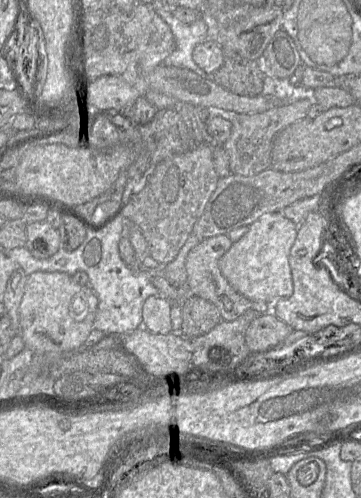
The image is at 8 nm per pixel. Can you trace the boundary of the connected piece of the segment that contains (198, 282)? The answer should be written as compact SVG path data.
M217 235L201 240L190 250L186 258L186 271L188 277L188 293L199 296L214 304L224 321L234 321L255 304L238 293L222 275L219 268L219 259L230 249L232 241L228 235Z

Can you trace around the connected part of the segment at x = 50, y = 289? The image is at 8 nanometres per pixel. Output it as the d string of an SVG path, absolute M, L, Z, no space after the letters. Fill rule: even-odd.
M37 271L27 277L19 307L20 335L36 353L78 352L93 330L98 298L90 285L79 285L64 272Z

